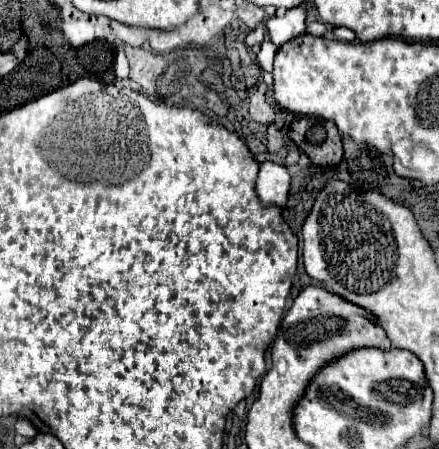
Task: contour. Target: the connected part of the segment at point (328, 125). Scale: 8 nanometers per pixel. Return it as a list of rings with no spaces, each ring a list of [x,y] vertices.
[[[322,122],[326,130],[326,138],[320,144],[312,144],[308,138],[300,142],[300,148],[308,154],[308,158],[318,166],[336,166],[342,160],[342,136],[334,122]]]

